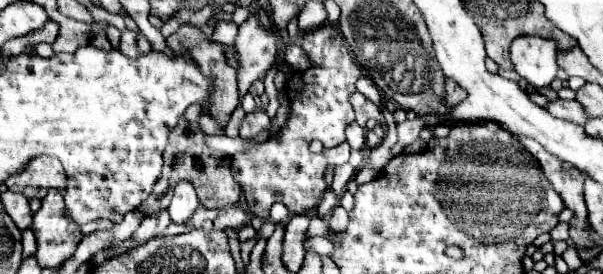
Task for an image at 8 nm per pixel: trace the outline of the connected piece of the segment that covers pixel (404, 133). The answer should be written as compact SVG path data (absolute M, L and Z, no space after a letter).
M415 118L412 121L406 120L396 125L398 141L392 148L393 156L404 152L406 146L412 144L419 138L421 130L425 127L433 127L439 124L438 120L426 120Z

